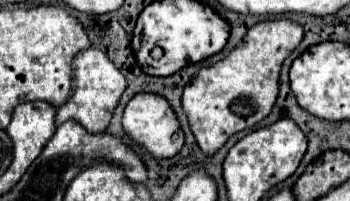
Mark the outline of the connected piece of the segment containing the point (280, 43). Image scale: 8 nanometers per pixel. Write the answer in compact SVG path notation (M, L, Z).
M289 19L263 21L263 23L257 23L255 27L251 27L247 31L247 37L225 59L217 61L211 67L201 69L195 75L195 79L185 87L181 103L183 103L183 111L187 115L189 127L191 127L193 135L195 135L195 141L197 141L199 149L205 155L217 153L227 143L227 139L231 135L257 125L261 119L265 119L271 113L271 109L275 105L275 99L277 99L277 93L279 93L279 71L281 71L281 65L283 65L285 57L301 41L303 41L303 27L299 23L289 21Z

